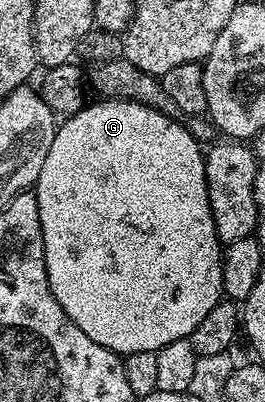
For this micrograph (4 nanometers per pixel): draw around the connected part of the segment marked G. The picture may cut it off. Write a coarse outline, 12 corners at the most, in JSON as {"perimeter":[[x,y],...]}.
{"perimeter":[[100,99],[34,190],[66,317],[121,357],[224,295],[205,152]]}

